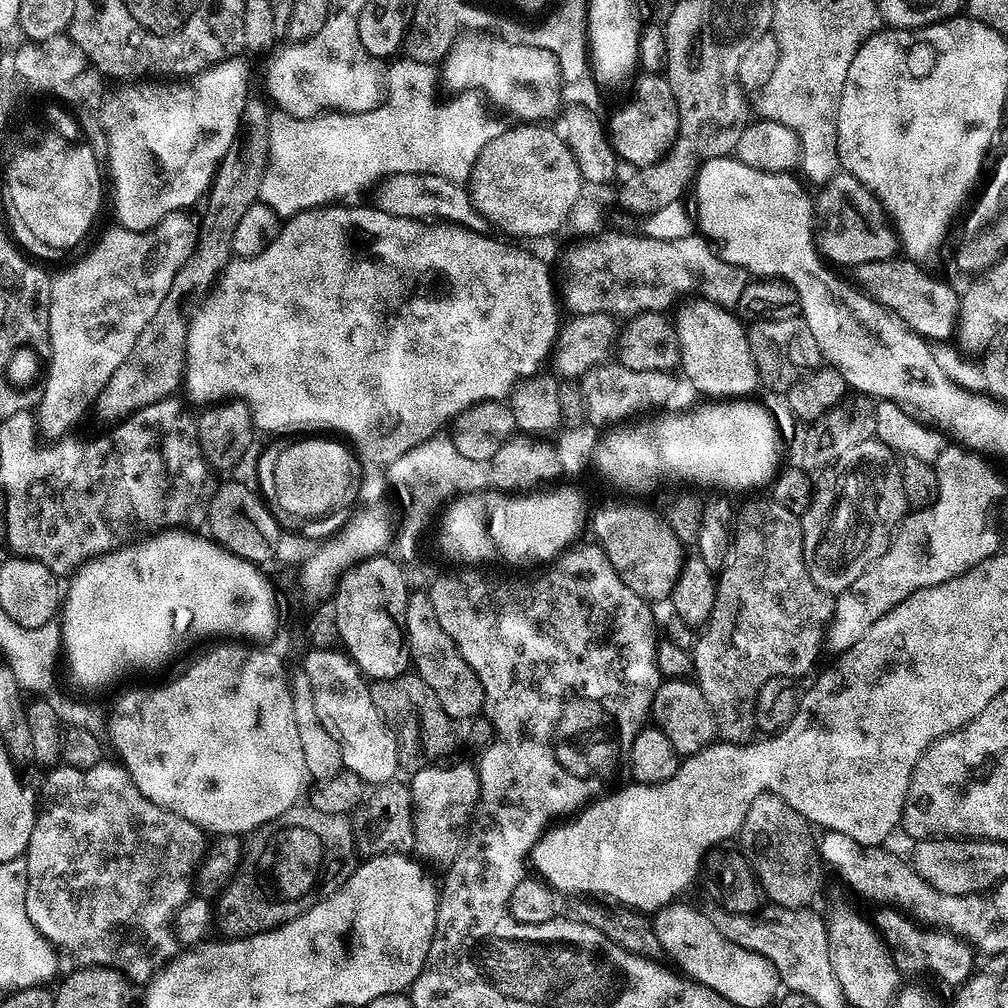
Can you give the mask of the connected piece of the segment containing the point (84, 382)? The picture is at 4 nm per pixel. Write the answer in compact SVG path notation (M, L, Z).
M184 210L172 212L145 232L119 226L108 228L101 234L100 241L77 264L52 276L50 298L46 305L48 355L46 375L42 381L44 394L34 408L36 427L43 439L45 436L45 441L55 442L67 437L71 433L68 431L87 412L89 415L102 386L110 382L110 374L114 374L114 370L126 362L130 350L134 350L134 342L138 342L138 334L146 330L146 322L150 322L158 306L162 306L162 298L166 298L170 282L174 282L174 274L182 270L186 258L190 258L196 245L198 220L195 215L188 215L192 214Z

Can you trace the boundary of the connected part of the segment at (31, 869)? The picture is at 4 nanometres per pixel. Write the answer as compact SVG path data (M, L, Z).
M102 762L90 770L57 766L45 775L48 777L40 788L40 796L38 792L40 813L34 822L34 830L30 834L28 851L23 857L26 862L26 914L33 926L40 931L41 936L46 937L53 948L61 953L69 952L77 960L75 962L77 965L113 968L127 976L129 981L136 983L137 980L140 986L144 986L164 964L177 955L178 941L170 923L177 909L190 898L190 875L195 871L204 853L206 833L198 826L186 822L178 814L167 812L165 808L159 808L157 804L150 802L138 790L138 786L134 786L124 767L116 762L108 763Z

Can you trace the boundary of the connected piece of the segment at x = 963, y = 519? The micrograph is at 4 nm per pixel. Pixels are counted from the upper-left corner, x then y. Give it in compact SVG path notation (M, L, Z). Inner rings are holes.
M963 446L945 447L934 463L938 474L938 498L928 508L909 511L904 521L892 538L892 545L873 562L862 574L862 578L850 582L844 592L835 597L832 606L832 618L826 627L826 648L832 654L839 654L854 646L882 614L894 610L898 602L910 598L918 590L926 590L926 586L938 586L950 578L958 578L966 570L978 566L986 558L997 555L1001 551L1000 540L995 532L988 528L988 515L997 507L996 499L1004 492L1004 484L1000 476L987 464L989 461L983 455L977 454Z

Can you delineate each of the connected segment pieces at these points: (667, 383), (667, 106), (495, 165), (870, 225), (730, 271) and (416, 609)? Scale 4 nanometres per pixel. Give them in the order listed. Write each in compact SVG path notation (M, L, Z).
M619 362L613 363L612 372L608 372L608 367L607 363L594 366L590 370L586 370L586 374L579 377L578 380L589 425L613 425L615 422L628 418L623 418L623 416L628 416L631 412L646 407L647 404L678 406L681 405L678 403L685 400L688 392L690 393L688 381L672 372L639 372L638 370L630 370L619 364Z
M641 75L641 80L635 81L636 89L632 92L632 101L629 102L625 108L620 109L618 112L614 113L612 116L612 121L607 121L606 124L606 132L610 137L610 145L612 147L612 151L616 153L617 157L621 160L625 160L628 163L632 163L636 169L645 168L646 166L654 166L657 162L660 161L668 153L668 151L674 146L674 142L676 141L676 135L678 134L678 102L674 102L674 90L670 90L670 82L663 75Z
M520 122L512 127L516 128L497 131L478 154L466 181L468 194L484 221L491 227L493 224L497 233L505 232L508 235L505 237L548 236L551 232L560 232L567 222L571 206L578 199L582 183L578 162L555 127L540 122Z
M841 170L817 192L820 193L814 196L814 239L825 261L846 264L854 270L862 262L891 260L897 255L898 237L887 212L858 178Z
M608 230L572 242L564 252L564 260L568 263L568 281L564 292L562 288L562 304L574 316L604 312L611 317L631 318L639 312L667 313L680 292L690 294L694 288L703 299L732 310L750 279L741 265L723 260L700 234L662 241L645 234L623 236Z
M413 591L409 595L408 602L404 605L403 622L404 643L408 650L411 667L414 669L415 675L420 676L422 682L426 682L426 686L430 686L430 690L434 690L434 698L438 698L442 710L453 722L460 722L460 720L467 722L472 717L481 715L484 706L482 682L478 682L478 674L474 674L474 670L470 670L466 658L462 658L462 654L456 649L454 642L446 634L446 630L442 630L442 626L438 626L438 618L434 615L434 606L430 602L427 591Z

